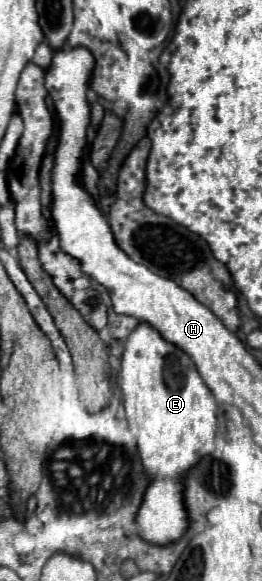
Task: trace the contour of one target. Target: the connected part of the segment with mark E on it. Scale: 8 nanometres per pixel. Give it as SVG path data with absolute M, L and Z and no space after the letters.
M140 322L128 336L126 348L122 354L122 392L124 392L124 408L132 434L138 440L138 452L142 464L146 466L146 474L152 478L144 502L136 516L136 526L142 536L152 544L170 544L176 542L188 528L186 510L182 504L182 476L206 454L214 450L214 436L218 430L218 402L202 382L192 358L182 352L178 346L166 342L160 332L156 332L148 322Z

